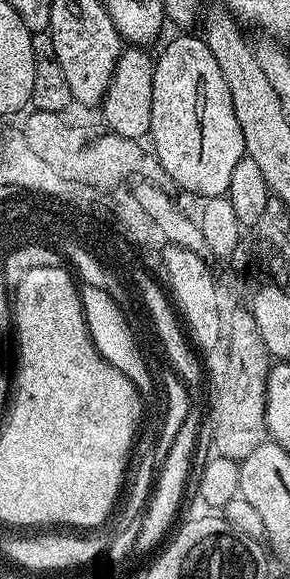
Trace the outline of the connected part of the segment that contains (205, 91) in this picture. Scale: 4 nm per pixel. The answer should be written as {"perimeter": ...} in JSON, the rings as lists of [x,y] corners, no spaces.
{"perimeter":[[[181,33],[178,39],[173,39],[161,51],[161,56],[156,56],[153,65],[153,88],[151,89],[151,140],[153,139],[152,150],[155,158],[161,164],[162,172],[166,176],[170,175],[183,190],[190,196],[201,195],[205,199],[214,199],[217,195],[225,195],[228,185],[231,184],[231,173],[234,172],[235,165],[239,164],[241,158],[245,157],[245,146],[243,145],[243,129],[239,129],[239,121],[235,118],[235,105],[231,105],[231,92],[227,90],[227,81],[223,81],[223,69],[219,69],[219,61],[211,54],[211,49],[207,49],[204,38],[197,39],[193,33]]]}

